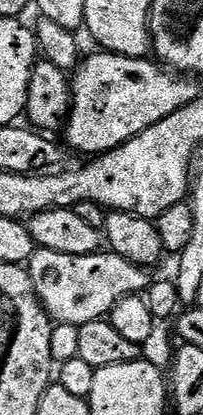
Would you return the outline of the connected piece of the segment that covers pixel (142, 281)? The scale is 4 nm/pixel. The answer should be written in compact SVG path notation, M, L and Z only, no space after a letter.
M34 249L33 257L27 263L27 269L31 276L31 284L35 288L41 306L49 313L50 319L57 324L71 324L82 326L88 322L100 322L123 300L132 294L141 296L148 290L151 281L150 271L144 266L131 264L123 256L112 252L98 252L87 256L67 256L63 252L51 252L50 250Z

